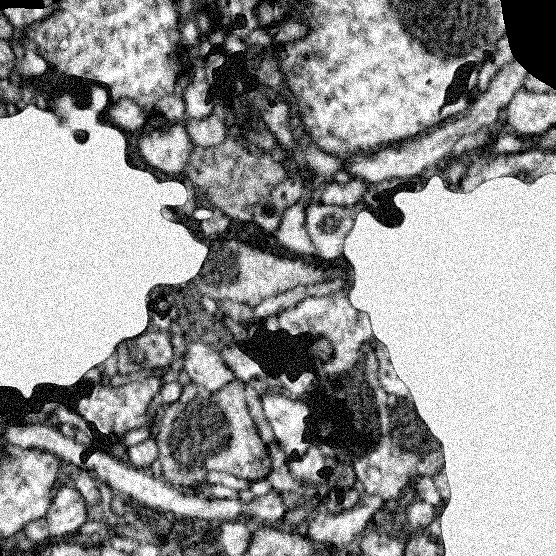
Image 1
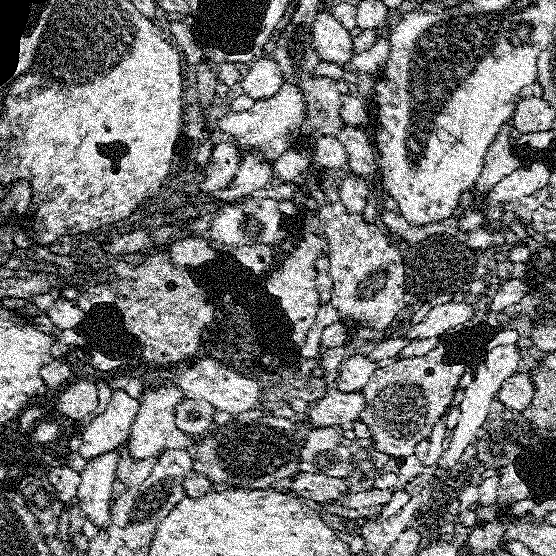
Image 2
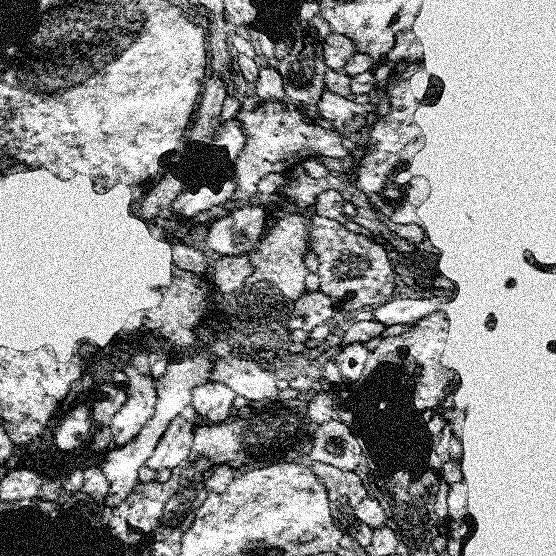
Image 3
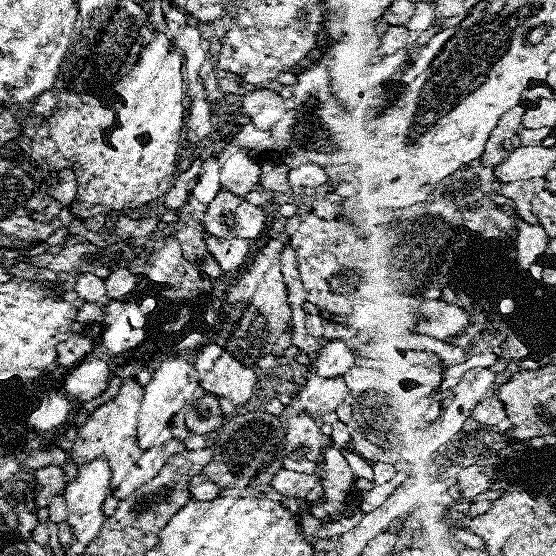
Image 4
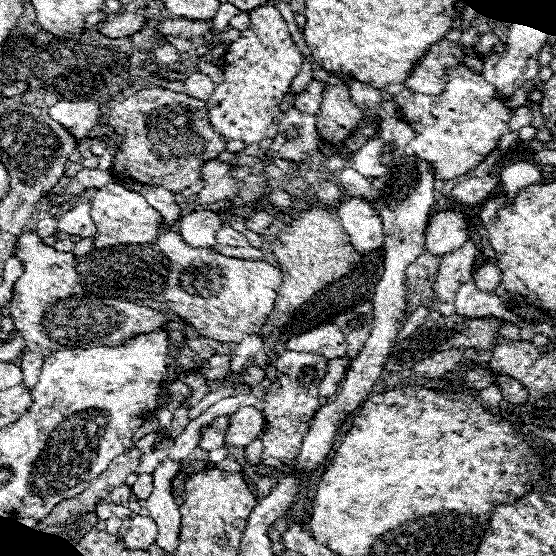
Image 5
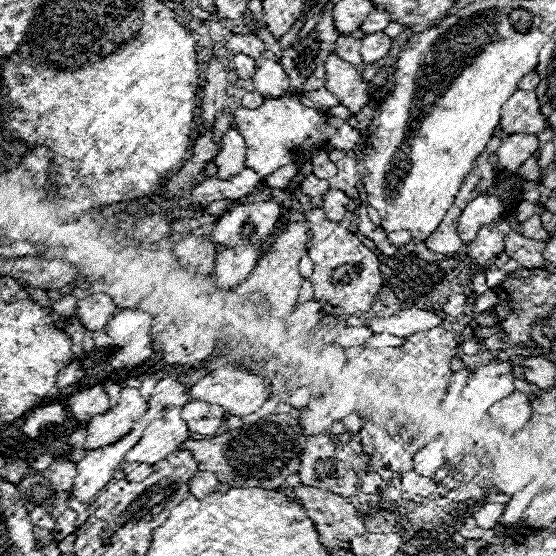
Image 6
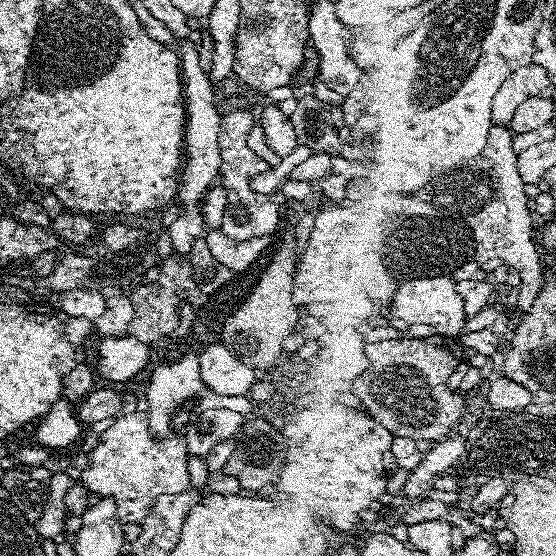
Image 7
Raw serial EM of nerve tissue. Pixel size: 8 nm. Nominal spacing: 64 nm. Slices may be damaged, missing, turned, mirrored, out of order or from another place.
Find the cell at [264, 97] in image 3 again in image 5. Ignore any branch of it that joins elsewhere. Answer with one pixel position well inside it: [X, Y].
[245, 424]

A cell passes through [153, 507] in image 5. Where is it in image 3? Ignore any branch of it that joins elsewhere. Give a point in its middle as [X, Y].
[346, 116]

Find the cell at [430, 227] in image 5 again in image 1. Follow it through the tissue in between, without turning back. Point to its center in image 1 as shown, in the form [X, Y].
[167, 149]

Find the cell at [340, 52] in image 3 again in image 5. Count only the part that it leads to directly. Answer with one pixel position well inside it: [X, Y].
[139, 532]

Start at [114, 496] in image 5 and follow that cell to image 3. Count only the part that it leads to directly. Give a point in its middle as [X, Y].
[362, 85]

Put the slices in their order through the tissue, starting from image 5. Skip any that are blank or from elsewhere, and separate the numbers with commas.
5, 7, 1, 4, 2, 6, 3

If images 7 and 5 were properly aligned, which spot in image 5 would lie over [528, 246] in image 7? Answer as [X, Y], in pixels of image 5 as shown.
[22, 257]

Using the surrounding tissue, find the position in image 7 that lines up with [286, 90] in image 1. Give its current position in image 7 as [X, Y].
[101, 220]

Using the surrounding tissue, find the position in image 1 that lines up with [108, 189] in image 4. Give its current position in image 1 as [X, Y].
[308, 79]

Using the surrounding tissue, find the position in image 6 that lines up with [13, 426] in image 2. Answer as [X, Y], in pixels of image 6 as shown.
[17, 423]

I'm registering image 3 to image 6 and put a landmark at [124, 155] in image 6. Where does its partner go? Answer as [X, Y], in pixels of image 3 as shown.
[109, 164]

